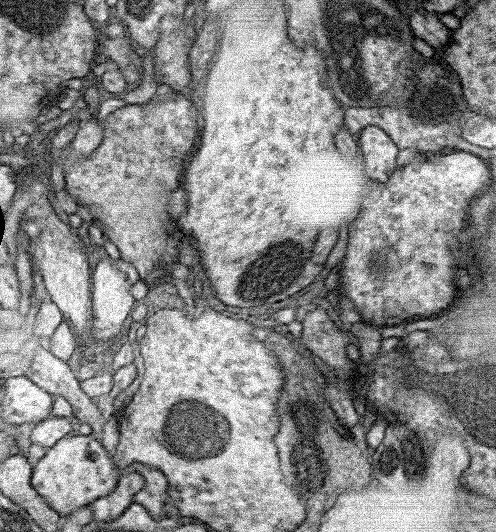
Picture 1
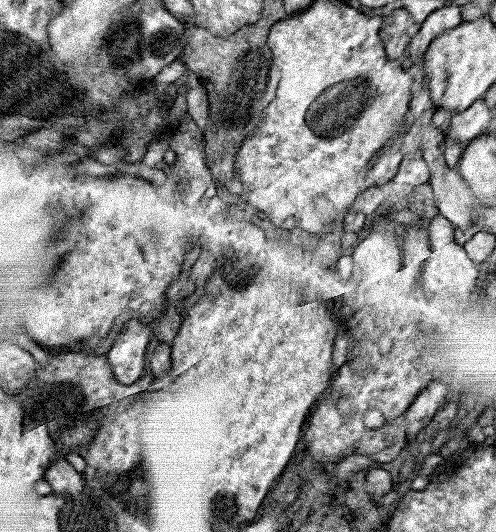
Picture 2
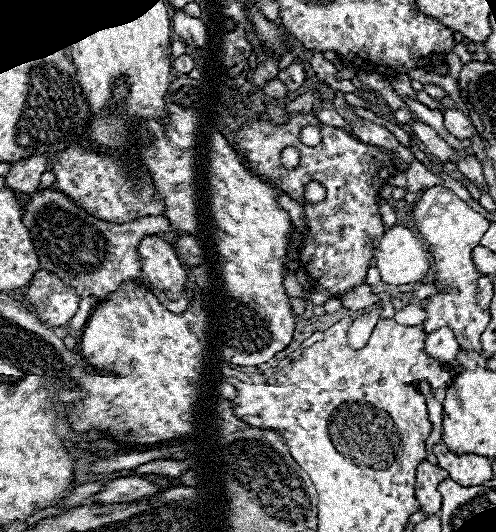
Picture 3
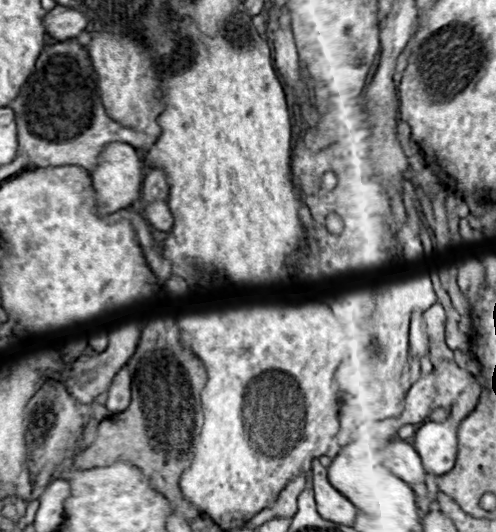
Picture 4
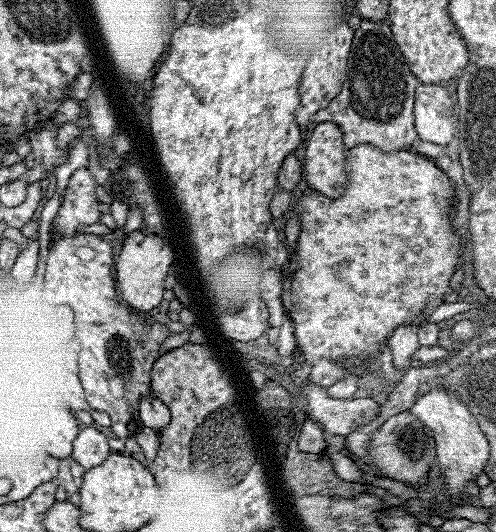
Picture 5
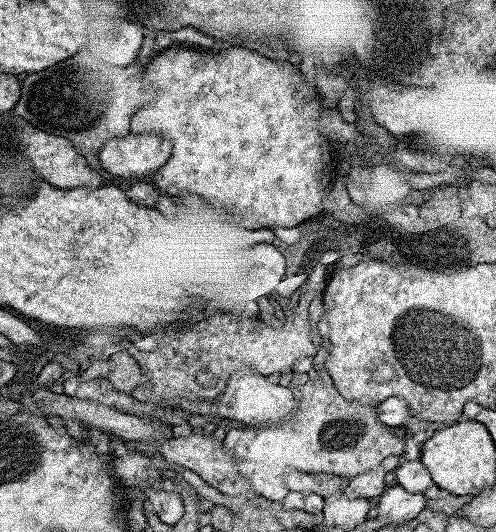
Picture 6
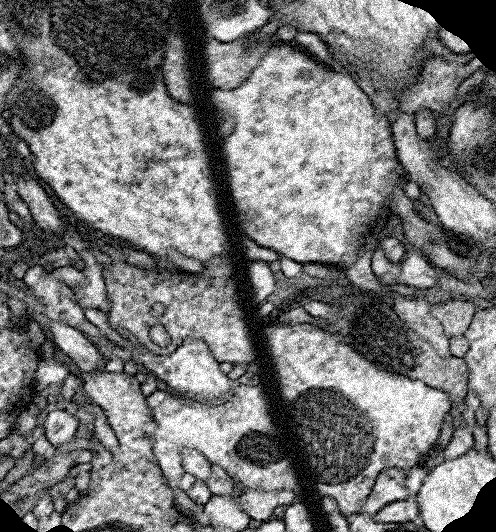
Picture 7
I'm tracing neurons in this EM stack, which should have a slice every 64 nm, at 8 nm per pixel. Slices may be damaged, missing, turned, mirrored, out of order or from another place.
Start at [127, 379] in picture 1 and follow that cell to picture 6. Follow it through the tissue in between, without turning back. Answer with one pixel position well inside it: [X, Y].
[395, 410]

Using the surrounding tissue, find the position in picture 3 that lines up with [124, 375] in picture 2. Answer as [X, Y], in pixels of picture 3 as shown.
[151, 245]

